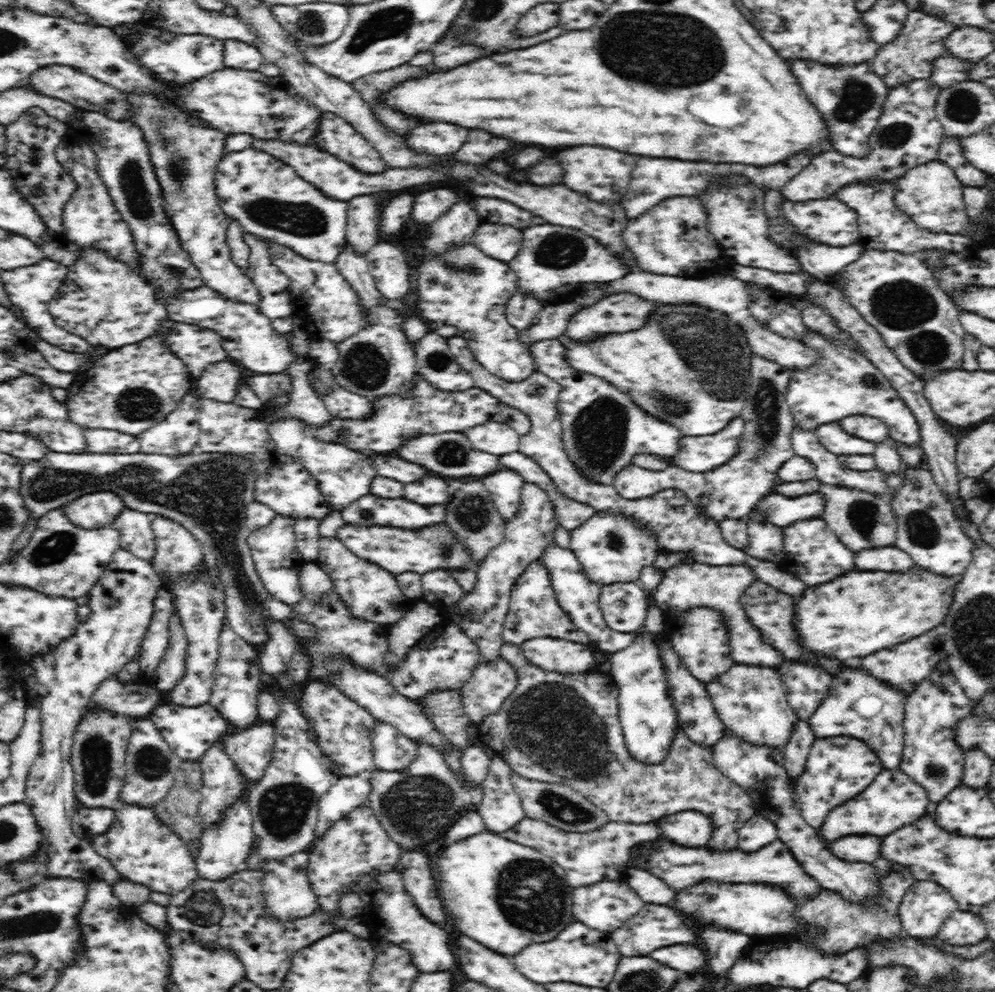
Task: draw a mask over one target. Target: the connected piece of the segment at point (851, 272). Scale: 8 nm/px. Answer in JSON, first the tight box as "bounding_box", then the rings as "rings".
{"bounding_box":[842,250,966,379],"rings":[[[866,250],[860,260],[850,262],[844,270],[846,274],[842,275],[848,278],[842,288],[844,295],[862,319],[881,334],[904,367],[920,379],[952,368],[962,369],[966,332],[959,320],[961,310],[939,287],[920,256]]]}

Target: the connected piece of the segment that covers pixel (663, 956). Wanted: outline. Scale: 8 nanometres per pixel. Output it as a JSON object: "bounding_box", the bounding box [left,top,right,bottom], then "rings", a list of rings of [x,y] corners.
{"bounding_box":[650,944,706,974],"rings":[[[696,944],[666,946],[666,948],[660,948],[660,950],[654,950],[650,956],[654,960],[668,964],[670,968],[686,972],[686,974],[694,974],[694,972],[698,972],[706,966],[706,956]]]}

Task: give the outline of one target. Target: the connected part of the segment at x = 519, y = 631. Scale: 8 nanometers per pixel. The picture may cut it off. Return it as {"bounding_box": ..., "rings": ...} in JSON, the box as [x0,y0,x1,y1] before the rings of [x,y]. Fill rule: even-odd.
{"bounding_box":[501,558,588,646],"rings":[[[541,558],[534,560],[528,566],[529,568],[516,580],[510,594],[509,610],[501,632],[503,642],[520,646],[532,638],[548,638],[549,636],[588,645],[588,635],[578,630],[570,617],[560,608],[552,588],[550,575],[541,562]]]}

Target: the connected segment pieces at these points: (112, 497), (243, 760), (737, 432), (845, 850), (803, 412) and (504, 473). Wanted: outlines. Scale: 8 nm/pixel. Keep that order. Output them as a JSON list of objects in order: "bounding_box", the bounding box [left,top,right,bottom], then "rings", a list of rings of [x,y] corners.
[{"bounding_box":[63,492,125,528],"rings":[[[92,492],[76,497],[63,506],[63,511],[76,526],[102,528],[112,526],[125,507],[124,501],[114,492]]]},{"bounding_box":[221,722,275,784],"rings":[[[263,722],[259,725],[251,725],[245,731],[237,734],[225,734],[221,738],[227,755],[234,761],[238,771],[246,780],[252,784],[262,780],[268,765],[271,763],[272,749],[275,739],[275,732],[272,723]]]},{"bounding_box":[668,417,744,472],"rings":[[[738,417],[716,434],[680,437],[680,452],[668,459],[669,464],[690,472],[708,472],[722,466],[736,454],[742,432],[744,422]]]},{"bounding_box":[830,836,882,862],"rings":[[[844,836],[830,844],[834,856],[848,862],[874,862],[880,858],[882,838],[878,836]]]},{"bounding_box":[786,328,921,444],"rings":[[[808,328],[800,341],[821,355],[814,367],[792,371],[786,391],[786,402],[800,429],[815,433],[820,426],[839,422],[846,416],[866,415],[884,421],[889,431],[892,430],[892,442],[921,444],[920,428],[914,413],[908,409],[908,405],[882,371],[867,357],[837,342],[835,338],[825,338]]]},{"bounding_box":[481,468,525,521],"rings":[[[502,468],[481,480],[488,489],[489,495],[496,505],[498,512],[506,521],[512,520],[518,512],[521,492],[525,480],[515,470]]]}]

